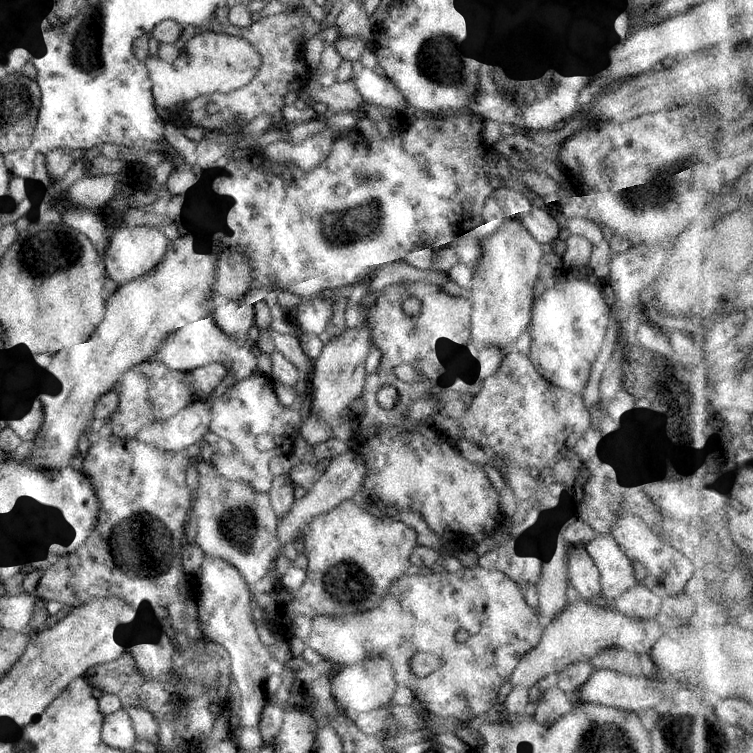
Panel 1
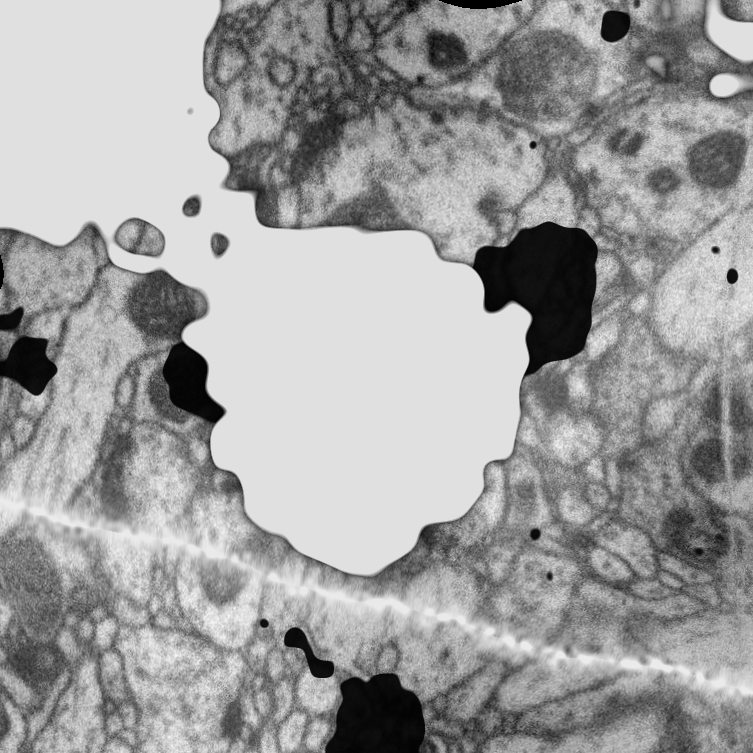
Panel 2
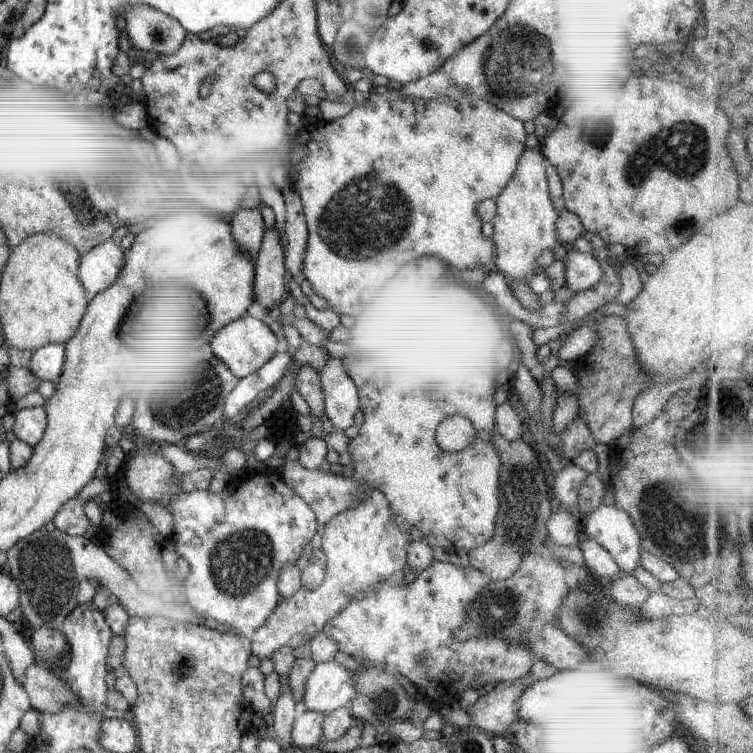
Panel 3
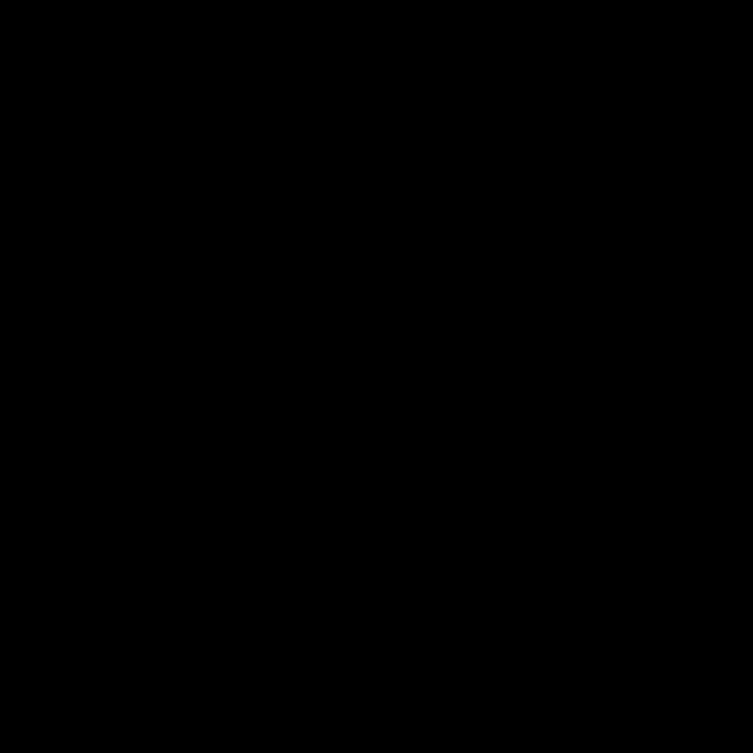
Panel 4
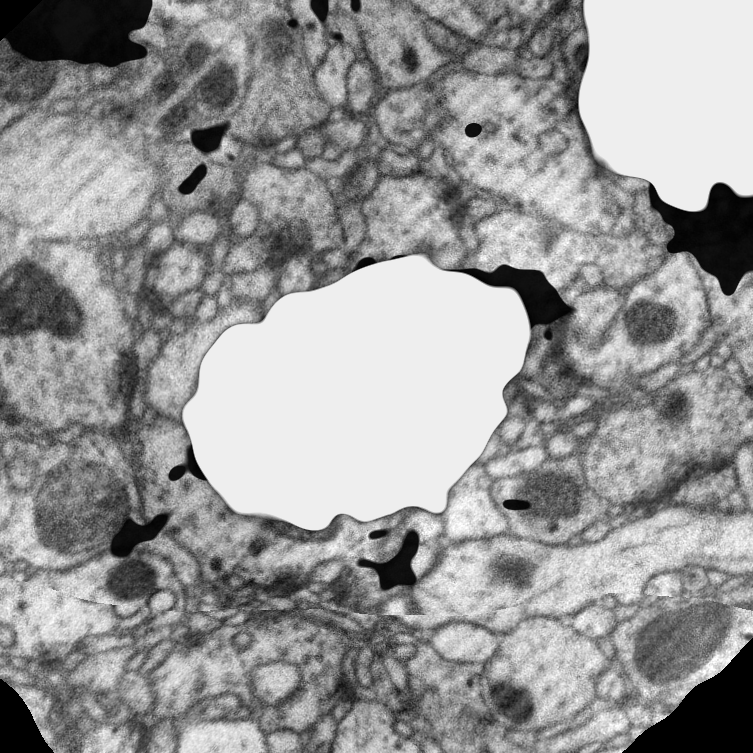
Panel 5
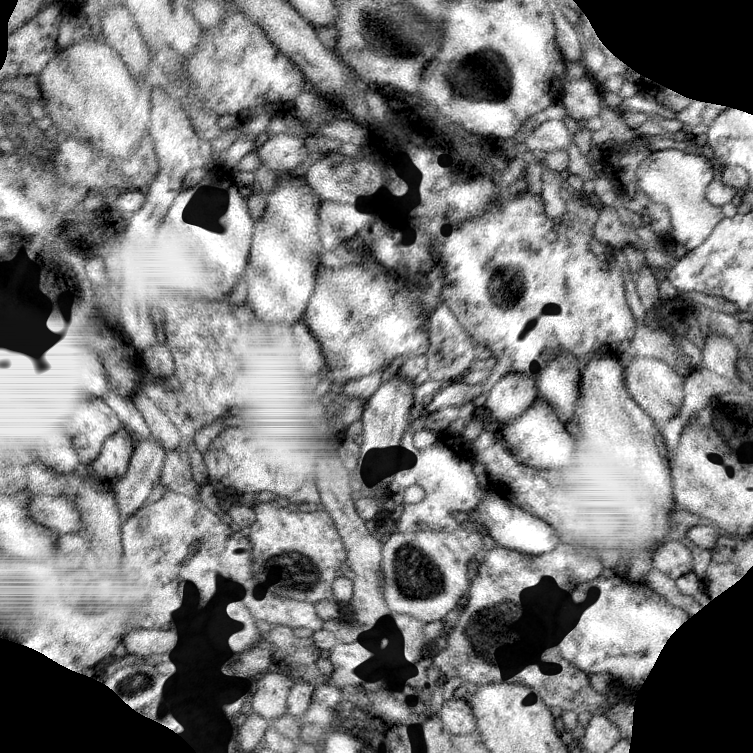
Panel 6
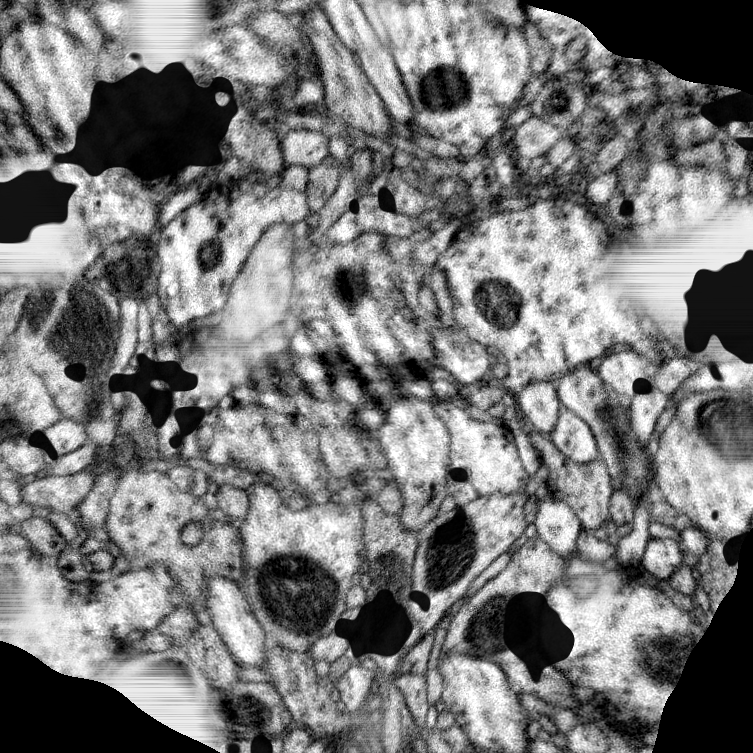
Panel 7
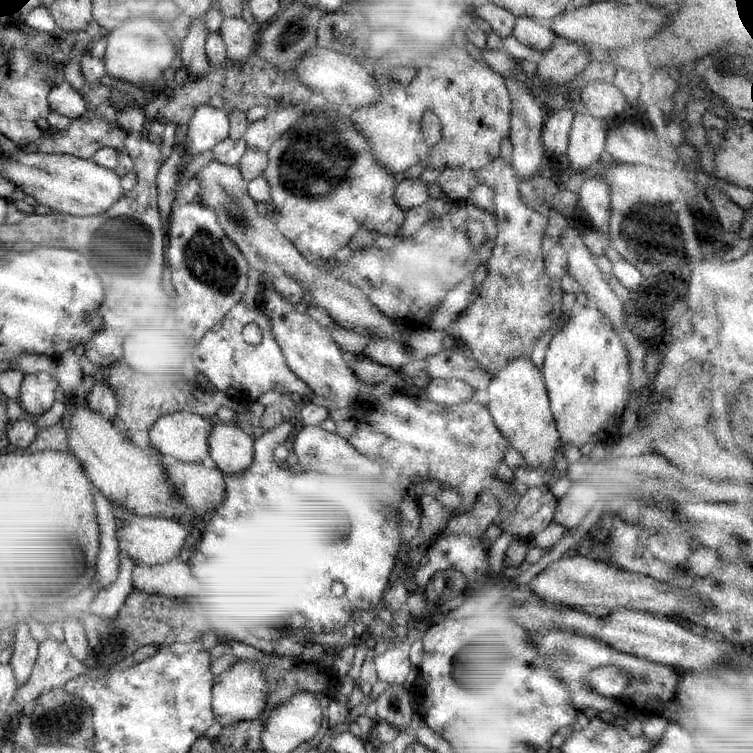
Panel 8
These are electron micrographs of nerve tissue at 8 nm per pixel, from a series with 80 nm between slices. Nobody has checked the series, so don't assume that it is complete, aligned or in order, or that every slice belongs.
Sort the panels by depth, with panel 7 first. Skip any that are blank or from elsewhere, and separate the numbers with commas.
7, 8, 6, 1, 5, 2, 3

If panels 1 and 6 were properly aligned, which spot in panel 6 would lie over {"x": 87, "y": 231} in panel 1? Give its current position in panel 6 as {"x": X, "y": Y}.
{"x": 711, "y": 390}

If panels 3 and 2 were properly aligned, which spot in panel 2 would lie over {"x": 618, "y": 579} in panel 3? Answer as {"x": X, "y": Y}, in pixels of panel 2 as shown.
{"x": 634, "y": 580}

